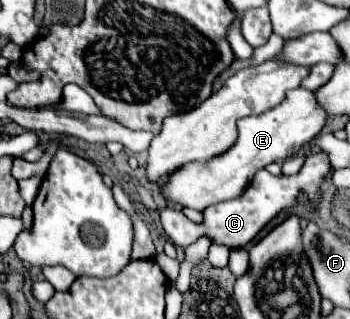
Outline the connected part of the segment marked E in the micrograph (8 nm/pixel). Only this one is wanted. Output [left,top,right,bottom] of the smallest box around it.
[163,86,327,210]

